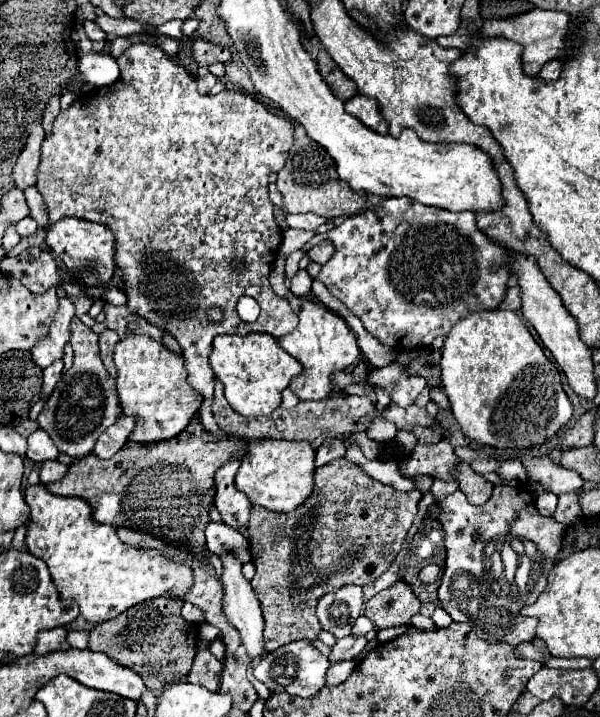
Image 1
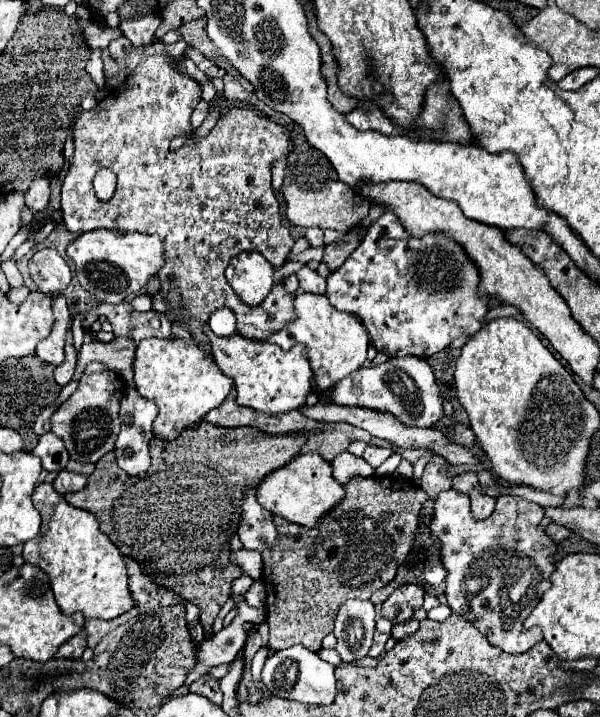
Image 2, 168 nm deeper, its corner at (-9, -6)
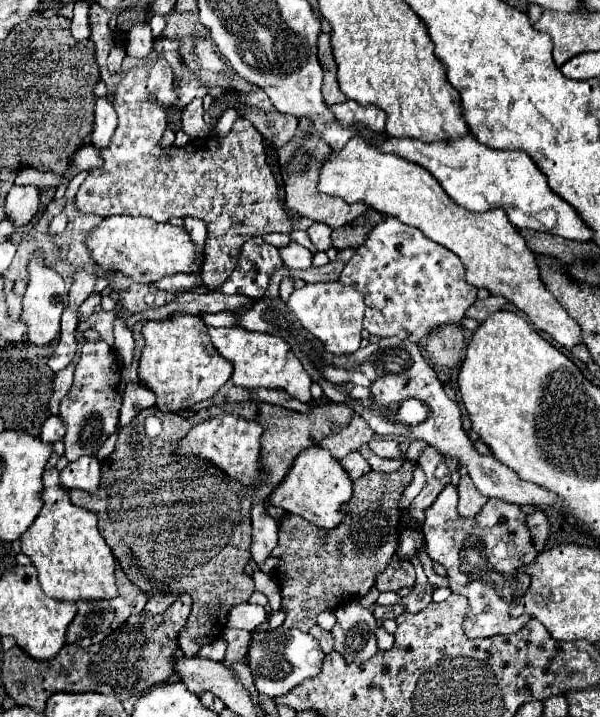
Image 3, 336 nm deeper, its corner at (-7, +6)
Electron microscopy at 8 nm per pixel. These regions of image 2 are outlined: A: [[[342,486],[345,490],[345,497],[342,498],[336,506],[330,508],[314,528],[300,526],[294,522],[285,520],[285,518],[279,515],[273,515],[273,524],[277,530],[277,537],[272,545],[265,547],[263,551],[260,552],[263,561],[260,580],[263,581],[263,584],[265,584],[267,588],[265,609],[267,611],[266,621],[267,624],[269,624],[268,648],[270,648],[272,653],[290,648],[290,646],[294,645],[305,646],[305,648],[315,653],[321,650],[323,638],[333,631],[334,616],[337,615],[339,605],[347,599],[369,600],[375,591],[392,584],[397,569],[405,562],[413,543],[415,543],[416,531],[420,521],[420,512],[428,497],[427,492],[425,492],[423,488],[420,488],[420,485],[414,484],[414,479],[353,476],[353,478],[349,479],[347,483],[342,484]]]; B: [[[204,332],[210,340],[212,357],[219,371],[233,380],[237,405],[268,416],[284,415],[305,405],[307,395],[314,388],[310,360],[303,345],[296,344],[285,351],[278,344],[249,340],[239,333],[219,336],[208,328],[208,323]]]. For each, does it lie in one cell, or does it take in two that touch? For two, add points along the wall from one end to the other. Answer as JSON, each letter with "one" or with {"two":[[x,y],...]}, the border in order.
{"A":"one","B":"one"}

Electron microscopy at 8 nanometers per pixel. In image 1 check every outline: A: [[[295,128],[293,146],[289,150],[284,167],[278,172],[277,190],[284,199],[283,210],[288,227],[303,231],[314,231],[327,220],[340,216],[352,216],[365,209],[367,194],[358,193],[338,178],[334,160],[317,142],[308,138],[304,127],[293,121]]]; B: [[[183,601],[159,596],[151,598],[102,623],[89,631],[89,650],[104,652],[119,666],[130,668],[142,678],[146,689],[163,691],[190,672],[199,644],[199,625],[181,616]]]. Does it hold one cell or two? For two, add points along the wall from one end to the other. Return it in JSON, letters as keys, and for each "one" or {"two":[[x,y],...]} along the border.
{"A":{"two":[[286,213],[309,211],[328,219]]},"B":"one"}

